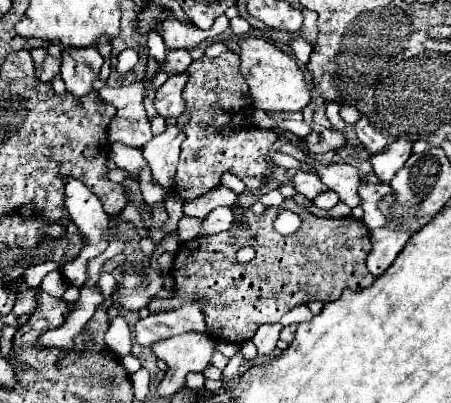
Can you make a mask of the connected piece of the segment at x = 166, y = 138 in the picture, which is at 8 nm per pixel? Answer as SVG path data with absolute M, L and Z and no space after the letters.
M167 126L167 130L159 136L155 136L147 146L143 146L143 156L147 164L153 170L153 184L165 188L165 192L171 190L175 184L175 170L179 160L179 146L183 142L183 132L177 130L177 126Z

